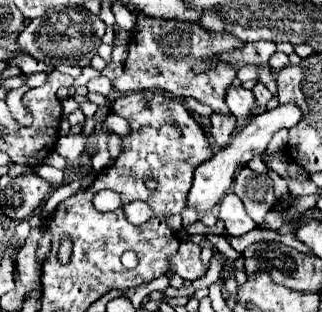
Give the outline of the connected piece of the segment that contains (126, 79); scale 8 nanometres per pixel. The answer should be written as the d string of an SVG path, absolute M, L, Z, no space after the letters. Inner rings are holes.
M143 19L137 21L137 33L129 41L129 55L123 65L123 75L113 81L113 87L123 93L137 91L167 91L175 97L193 97L201 103L213 107L215 113L229 113L223 97L225 89L233 83L237 69L231 63L211 65L209 73L193 73L193 65L197 61L211 63L215 55L229 53L241 49L243 41L219 41L219 35L211 35L211 31L203 29L197 23L183 23L179 19Z

